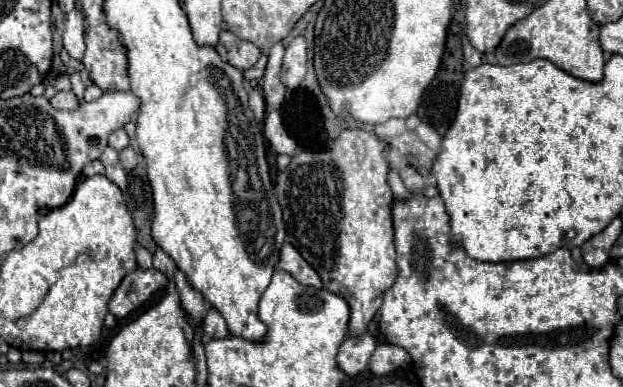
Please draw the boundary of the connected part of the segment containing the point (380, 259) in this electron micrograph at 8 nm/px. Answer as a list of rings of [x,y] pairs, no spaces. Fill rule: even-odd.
[[[347,129],[331,145],[331,151],[301,151],[277,175],[277,199],[283,209],[287,241],[303,255],[303,259],[319,273],[323,287],[349,303],[349,337],[367,331],[371,319],[381,307],[385,291],[397,277],[391,203],[393,193],[387,185],[389,163],[385,159],[385,143],[367,131]]]

